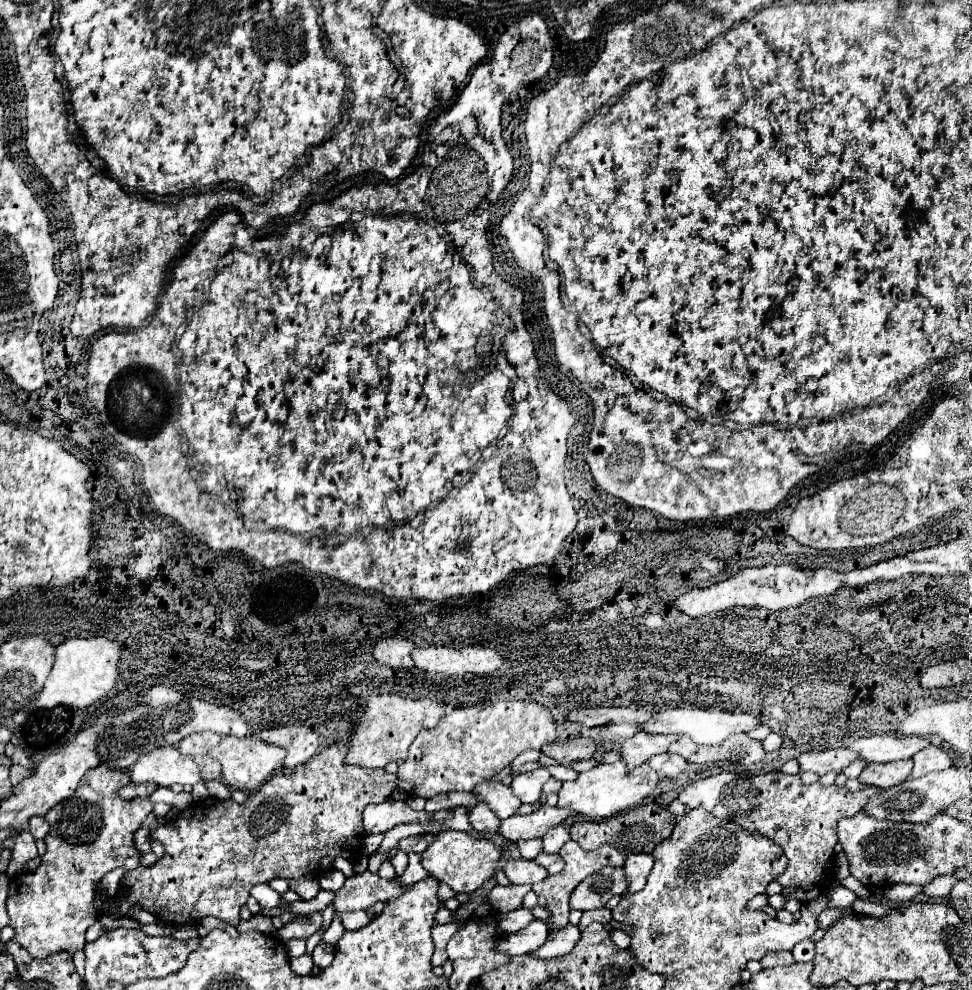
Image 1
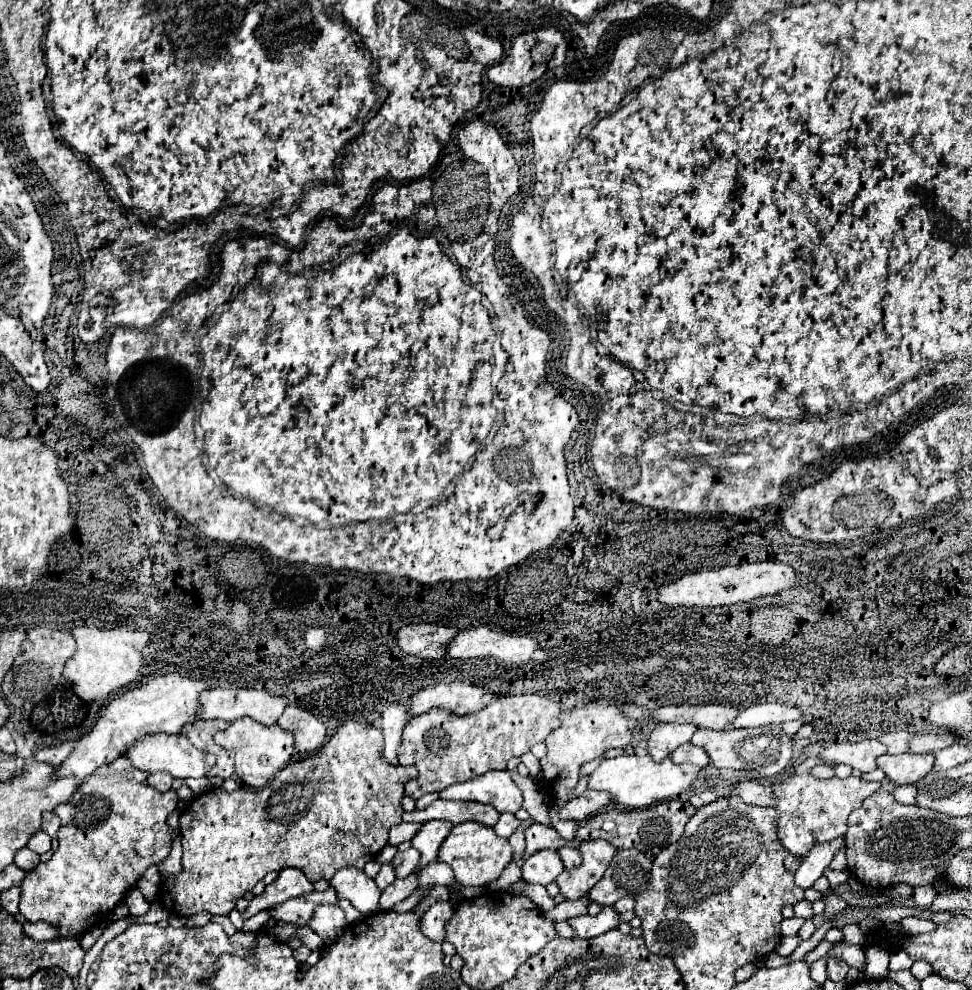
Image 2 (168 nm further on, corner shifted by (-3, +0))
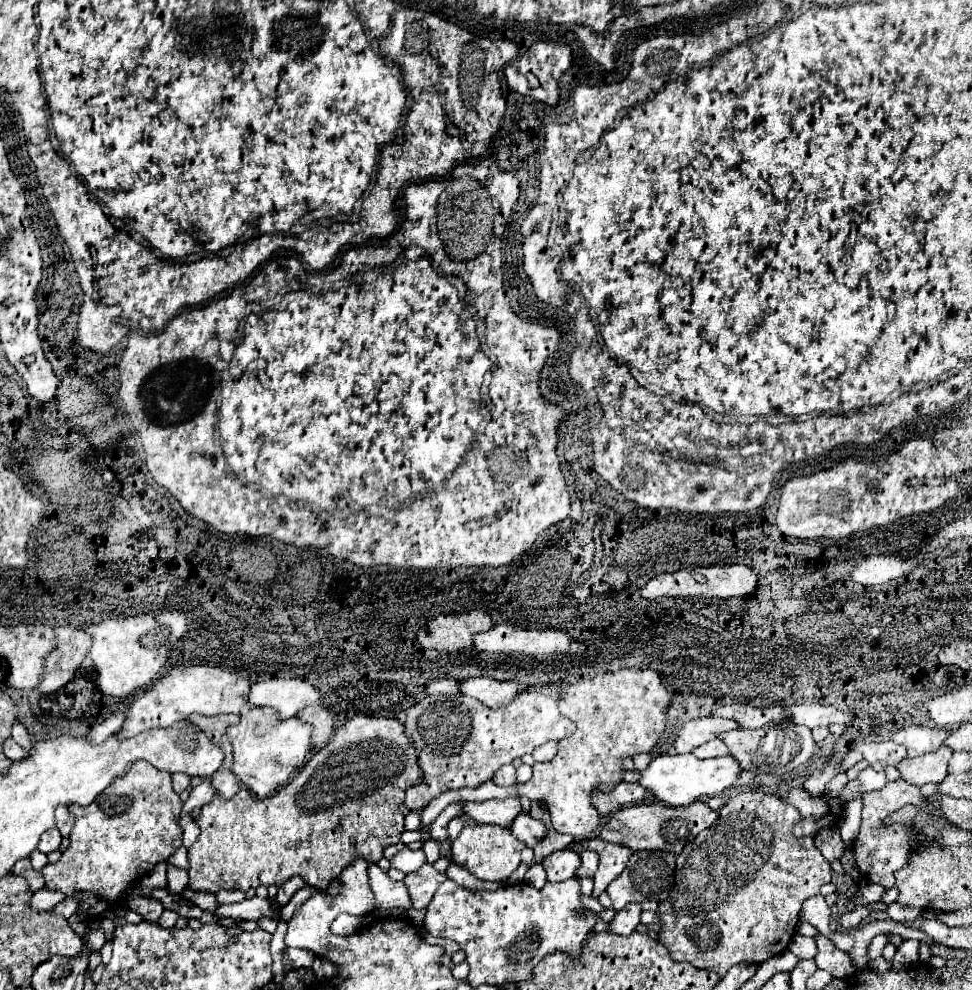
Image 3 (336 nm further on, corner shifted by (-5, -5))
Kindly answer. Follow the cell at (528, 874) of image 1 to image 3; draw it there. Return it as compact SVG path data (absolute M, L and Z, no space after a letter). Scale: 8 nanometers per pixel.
M563 849L563 851L553 851L543 859L547 879L549 881L565 881L575 877L577 867L581 865L581 857L573 849Z

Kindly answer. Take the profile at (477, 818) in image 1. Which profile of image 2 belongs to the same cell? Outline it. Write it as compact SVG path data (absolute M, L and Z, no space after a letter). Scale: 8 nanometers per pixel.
M501 814L499 820L497 820L497 824L493 826L493 830L495 830L497 836L509 838L509 836L519 828L519 824L521 824L521 822L515 818L515 814Z

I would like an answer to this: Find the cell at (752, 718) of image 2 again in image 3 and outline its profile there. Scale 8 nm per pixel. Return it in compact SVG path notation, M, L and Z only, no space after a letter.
M801 703L801 705L791 705L787 707L791 713L791 719L797 725L805 725L809 729L821 727L821 725L831 725L831 723L849 723L851 713L845 709L837 707L827 707L821 703Z

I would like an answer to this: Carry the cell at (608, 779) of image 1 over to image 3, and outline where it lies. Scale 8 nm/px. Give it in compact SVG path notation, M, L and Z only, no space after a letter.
M661 755L651 761L651 765L641 771L641 785L657 799L667 805L689 805L701 797L723 793L731 789L741 775L741 765L733 755L713 757L713 759L697 759L695 755Z

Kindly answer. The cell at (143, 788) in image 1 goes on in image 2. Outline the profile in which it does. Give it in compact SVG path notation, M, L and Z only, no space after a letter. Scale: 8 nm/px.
M165 772L151 774L151 776L147 778L147 786L153 786L153 788L159 790L159 792L167 792L167 790L171 788L171 782L173 782L173 778L171 778L169 774L165 774Z

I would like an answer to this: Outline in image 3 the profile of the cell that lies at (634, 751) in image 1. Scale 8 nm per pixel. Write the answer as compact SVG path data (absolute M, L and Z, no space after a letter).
M713 715L693 719L681 727L679 737L673 743L675 753L691 753L695 747L703 745L705 741L711 741L715 735L737 729L737 727L739 725L735 721L729 721L723 717L713 717Z

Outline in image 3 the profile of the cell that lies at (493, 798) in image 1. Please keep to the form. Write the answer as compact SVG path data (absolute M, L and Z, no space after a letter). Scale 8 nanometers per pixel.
M623 667L569 683L561 693L561 713L575 719L577 731L559 741L557 755L547 763L535 763L533 777L523 785L499 787L493 781L487 781L477 789L447 791L433 799L421 813L421 843L431 839L429 825L449 803L461 799L481 803L487 799L505 799L509 795L525 795L531 801L543 801L551 813L555 831L569 833L575 839L585 839L603 825L597 809L591 805L593 789L613 791L613 787L617 787L625 775L623 759L649 753L657 745L667 725L665 713L671 705L671 699L673 691L665 685L665 677L651 667Z

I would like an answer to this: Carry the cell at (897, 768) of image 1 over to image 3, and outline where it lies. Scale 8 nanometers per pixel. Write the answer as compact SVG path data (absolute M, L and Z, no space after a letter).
M939 747L933 753L925 753L921 757L907 757L903 759L897 769L901 777L911 785L927 785L927 783L941 783L947 775L947 763L953 755L953 749Z

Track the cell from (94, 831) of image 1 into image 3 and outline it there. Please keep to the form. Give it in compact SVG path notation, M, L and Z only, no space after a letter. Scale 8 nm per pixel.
M137 761L135 765L131 765L125 777L115 779L91 805L71 805L71 811L75 813L75 827L69 835L71 845L55 865L47 865L43 869L47 889L61 891L67 897L79 897L81 909L77 913L83 917L103 915L107 907L111 907L129 893L129 885L139 883L157 863L167 861L181 847L181 807L183 803L171 787L171 773L159 771L145 761Z

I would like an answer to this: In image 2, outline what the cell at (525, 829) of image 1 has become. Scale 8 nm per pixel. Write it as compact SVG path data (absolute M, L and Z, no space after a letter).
M587 790L587 792L581 794L579 798L573 798L571 802L567 802L567 804L559 810L559 818L561 818L561 820L583 822L583 820L587 820L587 818L603 812L609 804L611 804L611 798L607 796L607 792Z

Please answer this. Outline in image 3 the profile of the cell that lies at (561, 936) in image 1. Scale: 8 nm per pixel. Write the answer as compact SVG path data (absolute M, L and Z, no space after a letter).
M629 903L625 909L617 911L617 917L611 921L611 931L619 935L629 935L641 923L641 903Z

